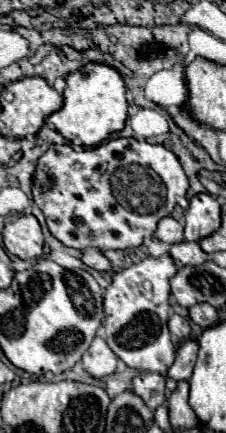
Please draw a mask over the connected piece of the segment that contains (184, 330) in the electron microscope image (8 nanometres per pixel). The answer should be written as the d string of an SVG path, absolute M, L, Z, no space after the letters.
M172 314L172 316L170 316L168 326L170 326L170 332L172 332L176 338L180 338L180 340L184 340L184 338L188 340L190 334L192 334L192 328L190 328L188 320L184 320L184 318L178 316L178 314Z

